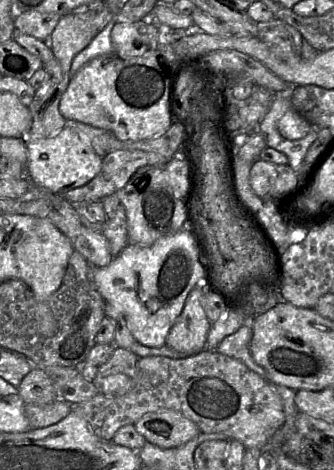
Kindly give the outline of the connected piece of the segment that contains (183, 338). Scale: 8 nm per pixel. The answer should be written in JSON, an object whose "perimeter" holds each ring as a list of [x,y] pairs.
{"perimeter":[[[202,282],[188,295],[182,313],[174,323],[165,343],[180,353],[191,356],[206,348],[206,340],[211,327],[202,306],[207,285]]]}

